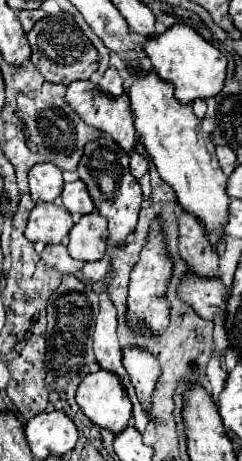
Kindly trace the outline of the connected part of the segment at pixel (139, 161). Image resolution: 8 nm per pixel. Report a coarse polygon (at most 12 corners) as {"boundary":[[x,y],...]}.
{"boundary":[[139,153],[131,155],[131,175],[139,179],[147,173],[149,161]]}

